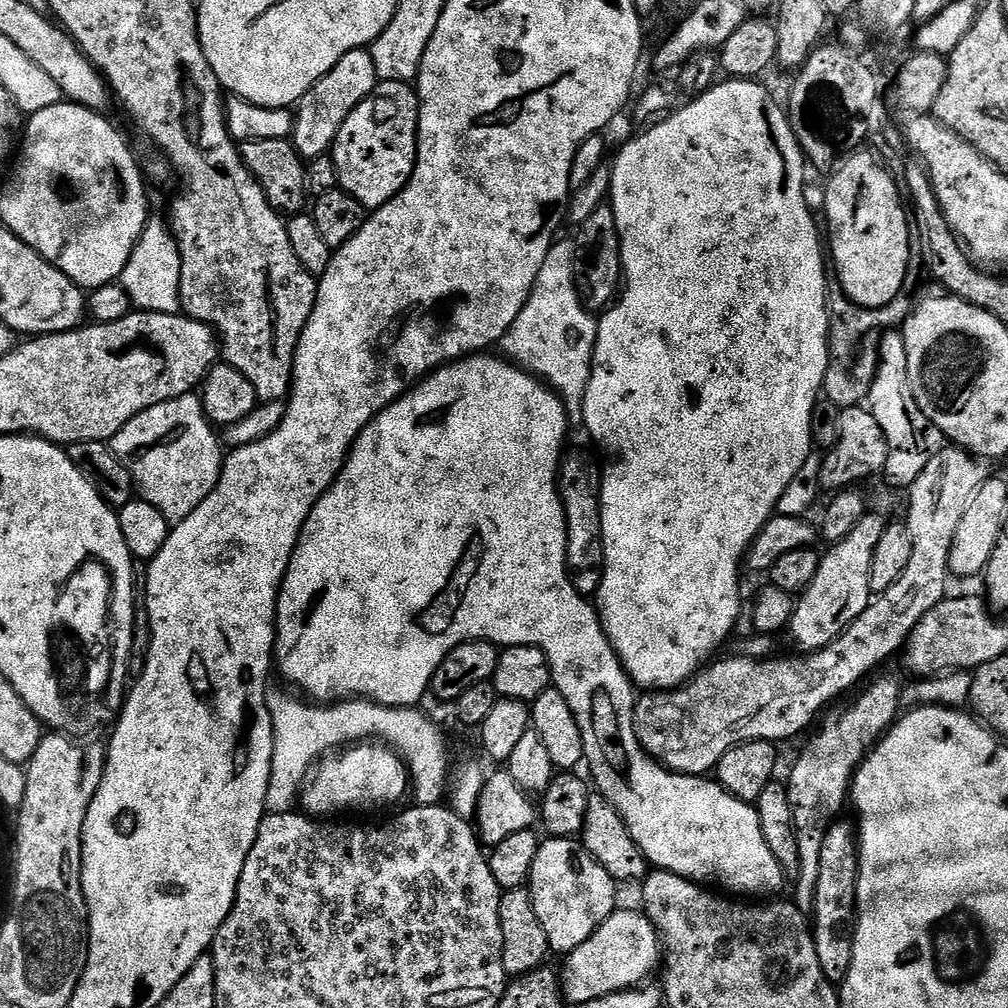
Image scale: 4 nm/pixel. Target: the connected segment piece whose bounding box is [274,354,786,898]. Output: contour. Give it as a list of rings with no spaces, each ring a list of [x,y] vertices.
[[[492,354],[465,356],[462,360],[453,360],[451,364],[428,373],[415,388],[408,389],[394,403],[383,408],[352,443],[352,451],[344,462],[344,469],[306,518],[296,549],[288,563],[280,587],[280,596],[276,600],[275,667],[278,672],[280,668],[281,674],[293,684],[293,689],[301,688],[296,690],[312,702],[339,702],[363,698],[391,708],[410,708],[419,705],[419,700],[424,695],[429,695],[434,674],[438,666],[442,666],[450,650],[471,640],[489,640],[497,646],[535,644],[546,654],[552,671],[553,685],[562,694],[562,698],[570,702],[570,710],[574,710],[578,730],[582,730],[586,768],[592,771],[590,780],[595,791],[605,796],[610,806],[614,806],[614,810],[618,810],[622,822],[626,822],[630,830],[630,838],[638,842],[649,865],[656,870],[685,876],[687,880],[697,881],[704,886],[715,886],[720,890],[733,888],[736,891],[733,893],[740,898],[771,897],[776,894],[771,892],[778,891],[786,883],[786,877],[774,854],[770,854],[770,846],[766,846],[766,838],[762,834],[755,807],[749,801],[740,800],[729,794],[715,779],[673,772],[659,760],[649,756],[647,750],[640,745],[636,733],[638,696],[637,693],[632,693],[634,685],[628,679],[624,665],[616,657],[616,652],[604,633],[604,627],[600,625],[600,613],[596,611],[593,601],[589,597],[587,600],[572,585],[573,577],[568,567],[568,527],[558,487],[560,462],[566,452],[564,439],[567,438],[570,427],[564,401],[531,372],[516,367],[507,358],[488,355]]]

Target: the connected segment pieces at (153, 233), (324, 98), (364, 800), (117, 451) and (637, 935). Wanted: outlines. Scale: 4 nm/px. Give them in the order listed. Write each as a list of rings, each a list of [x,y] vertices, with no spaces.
[[[156,214],[149,215],[148,225],[142,230],[134,250],[124,267],[118,284],[124,288],[131,299],[131,307],[141,312],[161,312],[177,314],[181,311],[180,279],[182,262],[180,247],[172,235],[169,221]]]
[[[368,48],[350,50],[324,77],[306,93],[298,105],[296,129],[290,137],[305,161],[311,162],[325,155],[336,143],[342,122],[350,118],[354,109],[376,88],[378,77],[371,51]]]
[[[361,742],[351,745],[319,761],[310,779],[302,789],[302,808],[313,818],[328,818],[331,812],[343,808],[372,808],[375,804],[396,804],[410,792],[410,771],[408,764],[392,748],[383,742]]]
[[[189,394],[179,396],[173,400],[162,402],[158,406],[150,406],[142,414],[138,414],[117,436],[110,441],[114,453],[130,470],[133,485],[138,489],[139,495],[168,519],[169,525],[181,524],[194,510],[198,510],[200,503],[215,490],[220,482],[222,467],[221,441],[214,433],[214,425],[204,413],[204,401],[199,395]]]
[[[621,907],[610,914],[582,946],[567,953],[562,968],[562,991],[569,1005],[582,1006],[615,992],[625,992],[645,983],[644,980],[662,964],[662,939],[649,916],[643,911]]]

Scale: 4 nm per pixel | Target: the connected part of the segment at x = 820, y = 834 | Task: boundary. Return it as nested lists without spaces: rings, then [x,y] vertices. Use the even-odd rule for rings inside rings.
[[[877,675],[872,685],[845,710],[841,716],[832,716],[820,729],[811,733],[812,741],[796,760],[792,773],[786,777],[790,794],[790,810],[794,810],[794,830],[798,838],[800,874],[795,877],[798,910],[811,913],[814,894],[818,890],[818,870],[822,858],[822,842],[831,830],[836,816],[849,803],[852,779],[865,756],[884,738],[885,732],[896,723],[902,712],[900,693],[902,684],[892,676]]]

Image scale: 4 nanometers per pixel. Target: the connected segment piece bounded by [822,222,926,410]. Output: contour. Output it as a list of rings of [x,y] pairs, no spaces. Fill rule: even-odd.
[[[919,222],[909,223],[908,237],[912,240],[912,253],[904,288],[890,302],[881,308],[859,308],[842,290],[840,279],[835,274],[828,277],[828,369],[824,375],[823,399],[834,402],[841,410],[858,408],[867,401],[874,386],[876,370],[880,366],[880,340],[885,332],[893,331],[916,311],[921,299],[920,287],[926,280],[926,234],[922,234]]]

